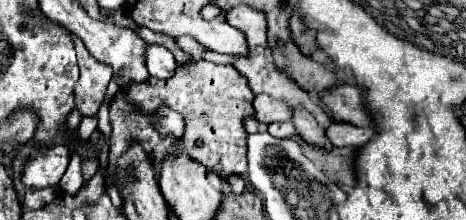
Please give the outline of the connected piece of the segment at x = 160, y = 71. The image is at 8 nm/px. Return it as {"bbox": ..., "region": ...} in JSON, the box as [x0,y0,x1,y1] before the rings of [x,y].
{"bbox":[146,44,176,78],"region":[[[148,44],[146,46],[146,66],[150,70],[150,76],[154,78],[168,78],[176,70],[174,56],[168,48],[158,46],[158,44]]]}

